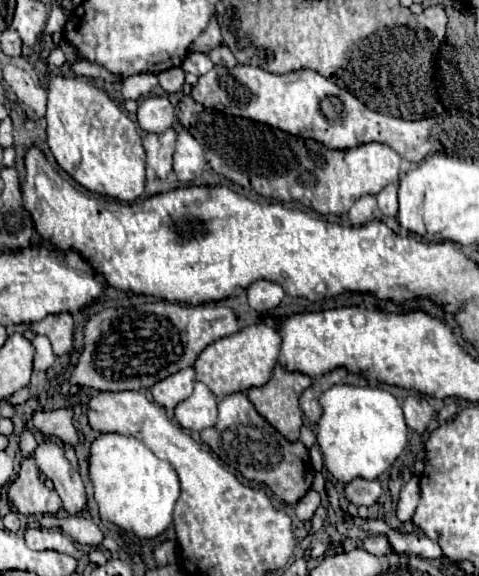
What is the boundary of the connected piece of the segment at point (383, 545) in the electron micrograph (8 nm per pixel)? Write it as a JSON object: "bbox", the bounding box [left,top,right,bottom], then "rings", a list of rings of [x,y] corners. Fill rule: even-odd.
{"bbox":[362,534,390,556],"rings":[[[378,534],[378,536],[370,536],[370,538],[366,538],[366,540],[362,542],[362,550],[370,552],[370,554],[374,554],[374,556],[390,554],[388,546],[390,546],[390,542],[388,542],[388,538],[382,536],[382,534]]]}

